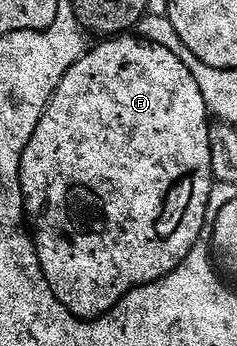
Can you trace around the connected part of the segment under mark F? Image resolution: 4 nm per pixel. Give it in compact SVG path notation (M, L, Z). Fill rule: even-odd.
M133 34L105 38L100 43L98 48L97 45L90 47L85 57L75 62L71 70L67 70L63 82L59 82L49 105L39 118L39 126L35 126L35 134L31 134L31 142L27 142L27 150L23 150L21 159L21 193L25 196L25 214L31 225L31 236L35 241L41 269L57 301L78 318L103 316L134 288L154 284L156 280L162 280L174 272L202 239L201 231L204 228L206 231L205 215L209 212L209 195L215 189L209 141L211 117L205 105L203 90L199 90L199 82L195 82L190 65L181 61L173 48L151 44L144 38L136 40Z

